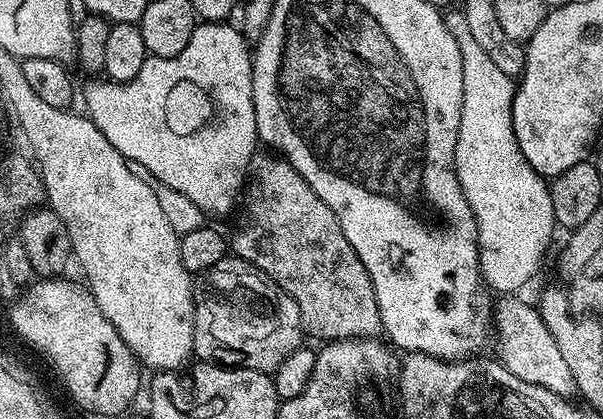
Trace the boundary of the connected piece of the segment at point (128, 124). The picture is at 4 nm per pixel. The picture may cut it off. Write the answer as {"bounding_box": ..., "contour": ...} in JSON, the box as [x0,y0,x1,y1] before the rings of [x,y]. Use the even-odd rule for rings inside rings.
{"bounding_box":[84,23,258,217],"contour":[[[232,23],[197,24],[194,35],[190,35],[190,43],[186,43],[186,47],[182,47],[182,51],[178,55],[174,55],[173,57],[154,57],[149,55],[147,59],[145,59],[145,61],[142,63],[142,71],[134,79],[130,79],[129,81],[121,81],[119,83],[109,81],[107,79],[93,80],[96,82],[94,82],[93,85],[90,86],[89,89],[86,90],[84,93],[84,101],[86,104],[88,104],[88,110],[86,110],[87,116],[90,118],[90,120],[93,121],[93,123],[95,123],[95,125],[97,125],[97,127],[100,128],[100,130],[102,131],[102,135],[106,135],[106,139],[114,146],[114,148],[116,148],[120,152],[120,154],[124,156],[125,161],[131,163],[133,166],[139,167],[145,174],[147,174],[149,178],[157,177],[156,181],[159,182],[159,184],[165,185],[168,188],[173,188],[174,191],[180,191],[182,195],[188,196],[191,202],[196,203],[197,207],[199,207],[205,215],[211,215],[211,213],[213,213],[213,215],[216,217],[224,217],[227,215],[228,212],[230,212],[229,214],[231,214],[233,210],[237,208],[238,202],[242,196],[244,183],[248,179],[248,164],[250,163],[250,159],[253,157],[253,155],[258,151],[256,116],[254,115],[254,95],[252,94],[252,55],[253,50],[250,48],[250,42],[248,38],[244,36],[243,32],[241,32],[241,30],[237,28],[237,26],[235,29],[235,27],[232,26]]]}

